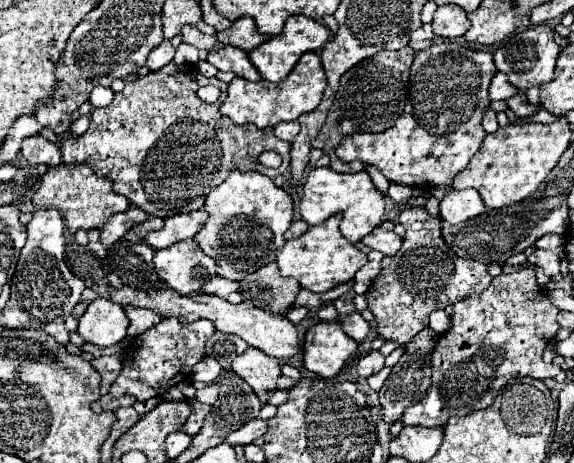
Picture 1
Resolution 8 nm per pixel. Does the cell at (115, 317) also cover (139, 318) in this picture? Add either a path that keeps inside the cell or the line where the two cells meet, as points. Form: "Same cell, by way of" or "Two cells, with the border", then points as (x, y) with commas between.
Two cells, with the border (123, 306), (124, 311), (126, 312), (128, 319), (130, 320), (130, 324), (127, 330), (128, 339)

